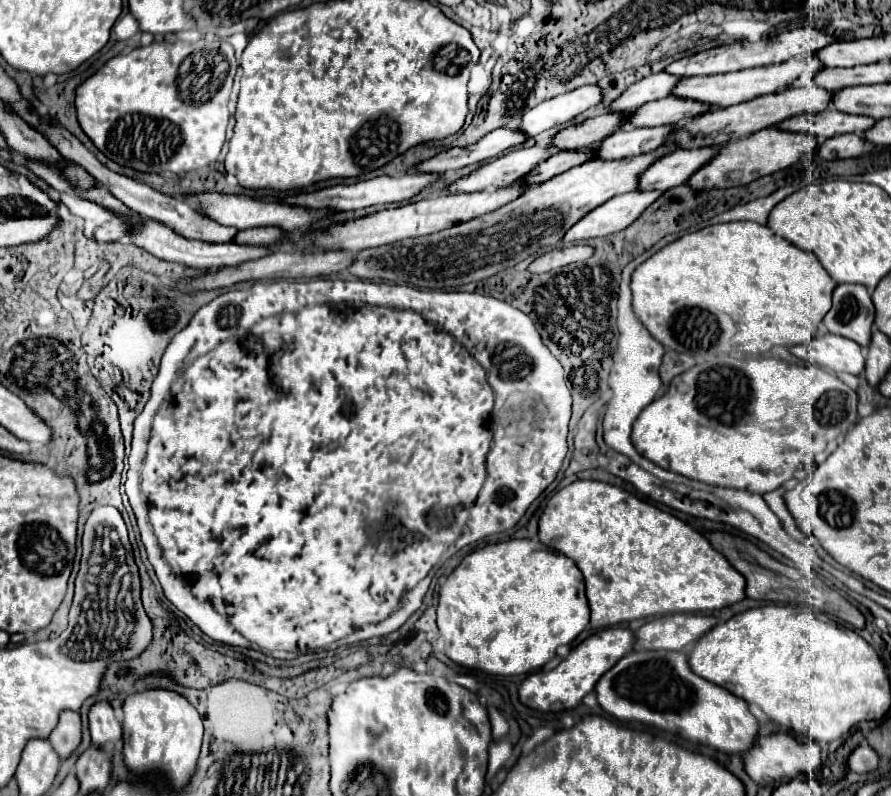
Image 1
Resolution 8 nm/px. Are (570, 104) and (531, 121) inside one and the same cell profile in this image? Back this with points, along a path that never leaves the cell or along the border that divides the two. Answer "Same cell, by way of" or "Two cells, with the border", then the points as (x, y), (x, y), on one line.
Same cell, by way of (551, 113)

